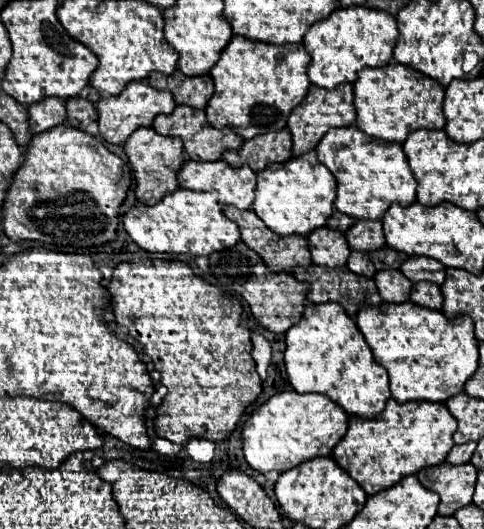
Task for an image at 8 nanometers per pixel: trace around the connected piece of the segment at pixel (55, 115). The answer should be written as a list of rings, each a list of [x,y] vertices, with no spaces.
[[[47,97],[47,101],[39,101],[39,105],[31,105],[29,109],[29,127],[31,133],[45,133],[57,125],[63,125],[67,121],[67,109],[65,101]]]

